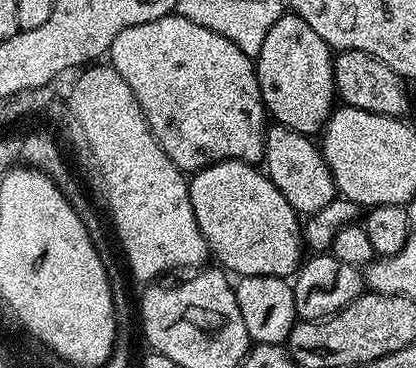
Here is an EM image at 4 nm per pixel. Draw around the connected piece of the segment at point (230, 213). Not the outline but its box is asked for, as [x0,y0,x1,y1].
[188,159,302,279]

